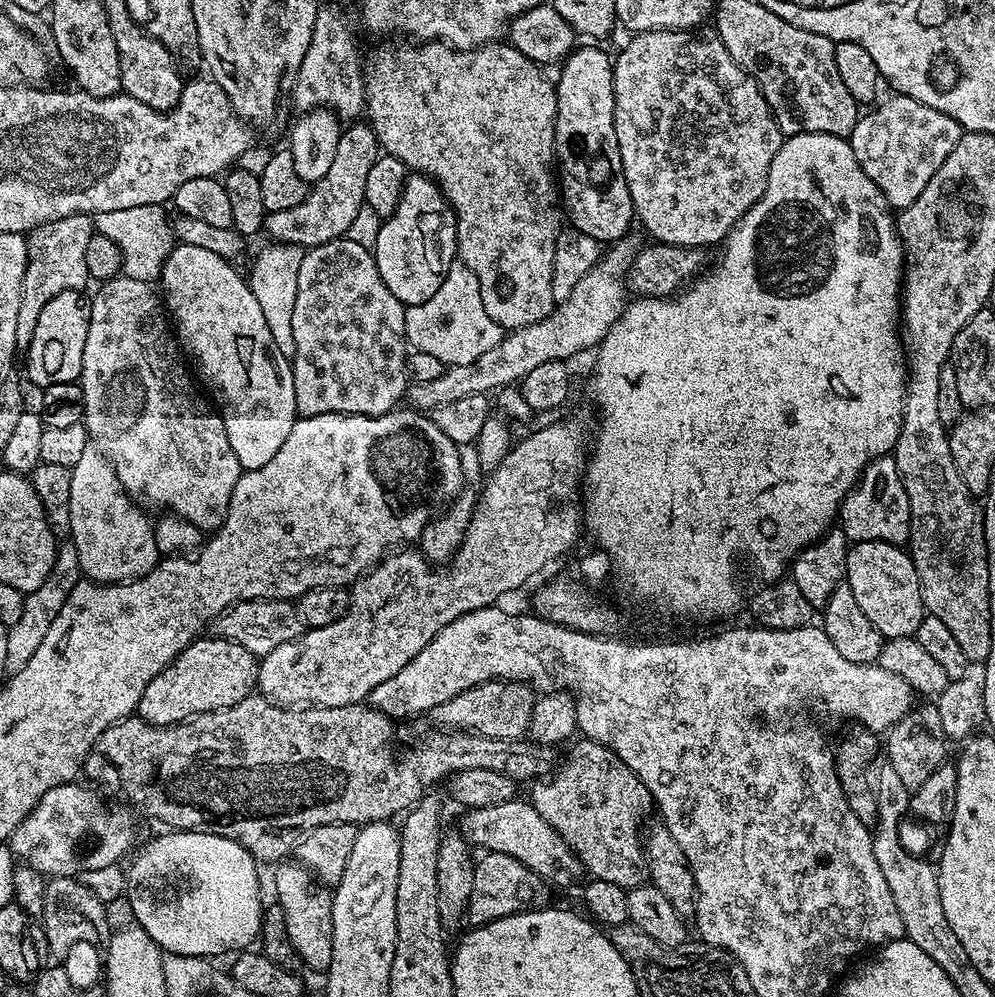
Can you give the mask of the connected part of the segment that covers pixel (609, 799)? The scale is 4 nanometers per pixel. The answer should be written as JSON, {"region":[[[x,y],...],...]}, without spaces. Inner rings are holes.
{"region":[[[587,738],[581,739],[581,744],[576,744],[572,748],[572,753],[568,756],[568,761],[560,768],[560,773],[553,780],[548,780],[545,784],[536,784],[532,788],[530,802],[554,826],[557,834],[566,842],[566,846],[572,851],[573,857],[577,861],[584,863],[584,868],[589,873],[589,877],[614,882],[622,886],[625,890],[637,888],[645,883],[650,876],[650,868],[646,863],[646,848],[636,837],[636,831],[645,823],[644,815],[648,812],[648,807],[653,807],[654,801],[648,787],[606,746],[596,743],[595,740]]]}

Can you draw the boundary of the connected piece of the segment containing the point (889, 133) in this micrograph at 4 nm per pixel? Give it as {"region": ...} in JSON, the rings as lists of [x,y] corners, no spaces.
{"region":[[[892,94],[889,97],[868,110],[873,112],[865,116],[863,113],[857,119],[850,143],[862,170],[866,170],[880,187],[889,205],[903,210],[914,203],[922,190],[926,190],[926,182],[938,174],[938,166],[942,166],[950,150],[958,146],[962,129],[953,116],[942,114],[942,110],[936,110],[934,106],[926,106],[909,96]]]}

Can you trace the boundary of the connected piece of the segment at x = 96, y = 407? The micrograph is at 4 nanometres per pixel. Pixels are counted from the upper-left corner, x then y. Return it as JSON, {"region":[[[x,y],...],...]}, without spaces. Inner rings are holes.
{"region":[[[123,274],[103,281],[97,288],[96,297],[93,295],[90,300],[90,330],[86,330],[84,369],[78,381],[84,395],[82,423],[88,439],[111,462],[118,482],[133,500],[168,507],[164,509],[183,516],[198,529],[215,530],[228,515],[228,503],[242,475],[230,438],[226,438],[224,416],[208,405],[207,395],[204,397],[196,389],[157,289],[149,281]]]}

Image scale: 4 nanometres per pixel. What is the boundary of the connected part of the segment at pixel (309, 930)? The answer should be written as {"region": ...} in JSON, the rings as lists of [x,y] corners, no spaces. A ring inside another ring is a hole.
{"region":[[[284,862],[276,872],[276,896],[284,911],[286,937],[296,952],[299,963],[320,974],[327,973],[332,961],[332,892],[307,868],[299,863]]]}

